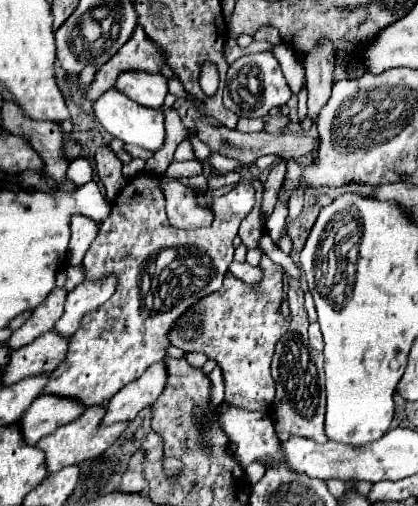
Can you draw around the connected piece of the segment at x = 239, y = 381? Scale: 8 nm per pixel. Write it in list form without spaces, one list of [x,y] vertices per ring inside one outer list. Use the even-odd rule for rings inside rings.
[[[262,253],[260,269],[262,281],[254,285],[228,273],[224,277],[224,287],[216,291],[216,295],[200,299],[200,303],[196,303],[196,307],[192,307],[192,311],[188,311],[180,323],[176,323],[176,329],[172,331],[172,345],[180,347],[184,353],[202,351],[210,359],[218,361],[226,381],[224,401],[248,411],[266,413],[276,397],[276,383],[270,373],[274,347],[286,333],[290,319],[284,319],[278,313],[284,295],[284,269],[268,259],[266,253]]]

